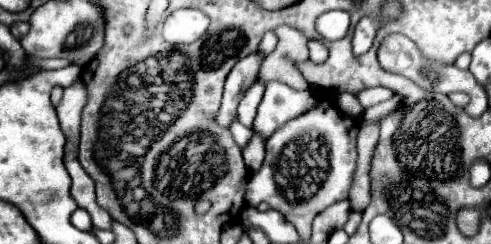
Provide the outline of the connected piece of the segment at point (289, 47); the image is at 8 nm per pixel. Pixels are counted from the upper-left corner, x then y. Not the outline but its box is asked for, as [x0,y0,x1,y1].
[258,27,310,90]

